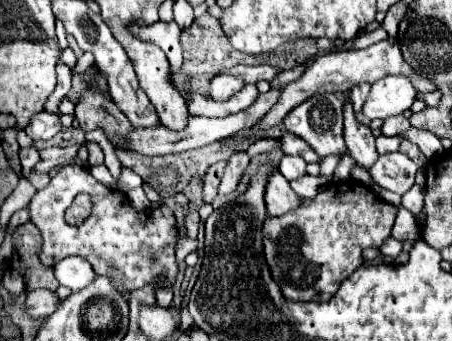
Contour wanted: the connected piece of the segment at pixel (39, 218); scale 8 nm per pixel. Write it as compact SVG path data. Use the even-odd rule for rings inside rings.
M67 164L57 170L57 174L51 178L49 186L39 190L33 200L29 202L29 214L31 222L41 230L43 236L43 250L41 250L41 262L53 266L55 262L79 254L85 256L97 274L107 276L107 268L101 266L101 258L113 258L113 262L119 266L121 274L125 276L125 286L129 290L143 288L145 284L151 284L161 274L167 274L171 282L175 282L177 276L177 262L175 262L175 228L177 222L167 206L151 208L145 212L135 212L125 194L105 188L99 184L87 166L81 164ZM81 192L91 194L93 200L93 212L91 218L87 218L81 226L69 226L63 220L65 210L73 202L73 198Z

